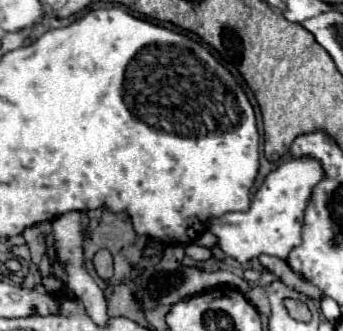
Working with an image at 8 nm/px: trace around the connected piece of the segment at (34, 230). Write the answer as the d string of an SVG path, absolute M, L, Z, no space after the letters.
M38 223L38 225L34 225L34 227L24 229L24 233L22 233L22 237L26 239L26 243L28 243L28 247L30 247L32 263L36 263L36 265L40 263L40 259L42 259L42 255L44 255L44 251L46 251L44 237L48 237L50 231L52 231L50 223Z

